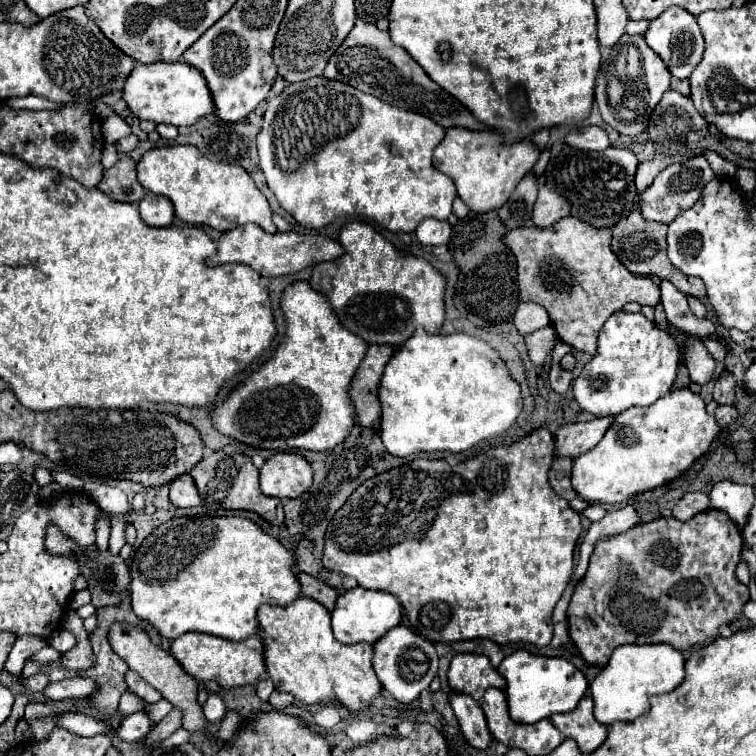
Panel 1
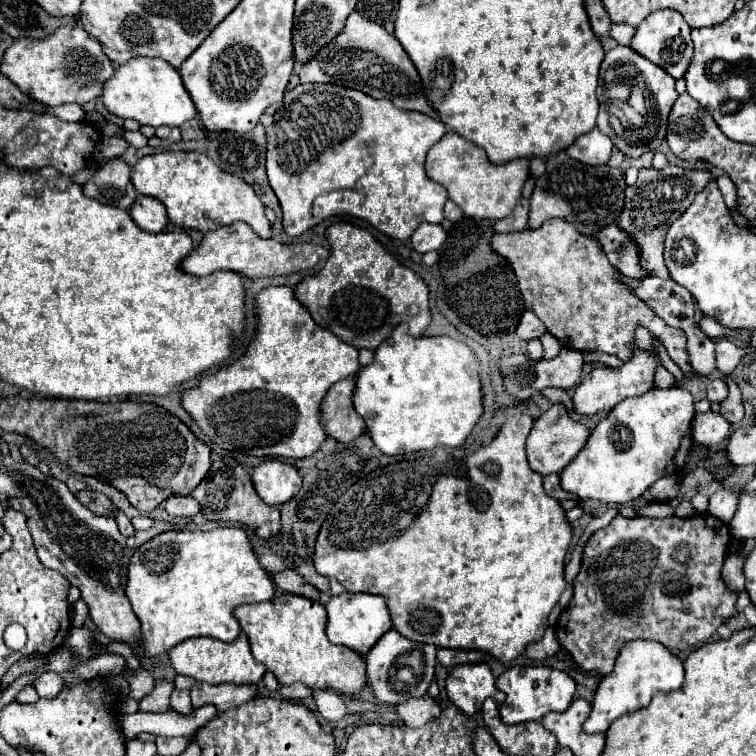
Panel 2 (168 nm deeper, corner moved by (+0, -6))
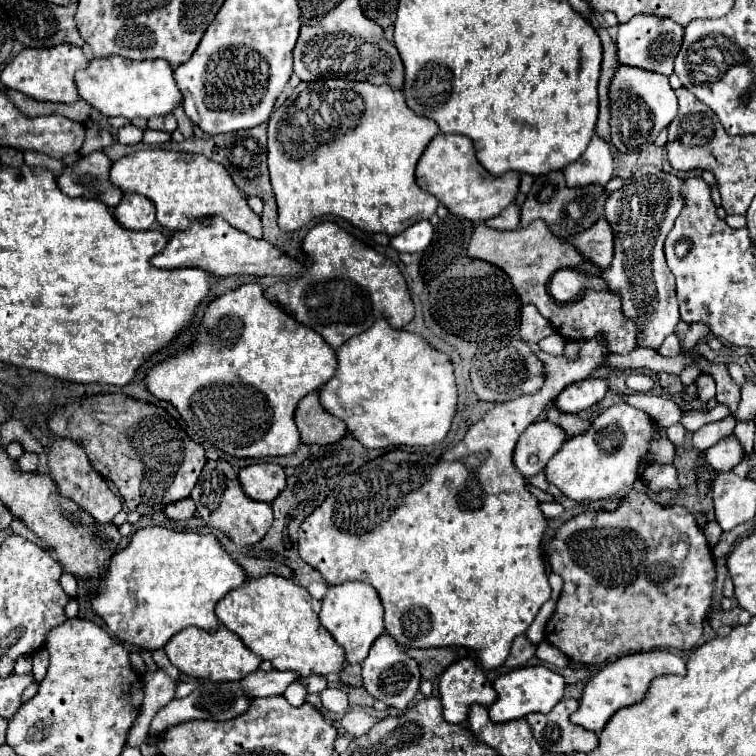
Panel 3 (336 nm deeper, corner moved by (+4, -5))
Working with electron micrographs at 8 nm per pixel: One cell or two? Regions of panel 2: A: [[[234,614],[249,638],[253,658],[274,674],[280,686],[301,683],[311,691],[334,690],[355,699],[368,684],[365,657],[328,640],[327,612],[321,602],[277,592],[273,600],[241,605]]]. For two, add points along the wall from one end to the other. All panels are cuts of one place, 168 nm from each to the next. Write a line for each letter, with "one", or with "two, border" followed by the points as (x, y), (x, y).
A: one

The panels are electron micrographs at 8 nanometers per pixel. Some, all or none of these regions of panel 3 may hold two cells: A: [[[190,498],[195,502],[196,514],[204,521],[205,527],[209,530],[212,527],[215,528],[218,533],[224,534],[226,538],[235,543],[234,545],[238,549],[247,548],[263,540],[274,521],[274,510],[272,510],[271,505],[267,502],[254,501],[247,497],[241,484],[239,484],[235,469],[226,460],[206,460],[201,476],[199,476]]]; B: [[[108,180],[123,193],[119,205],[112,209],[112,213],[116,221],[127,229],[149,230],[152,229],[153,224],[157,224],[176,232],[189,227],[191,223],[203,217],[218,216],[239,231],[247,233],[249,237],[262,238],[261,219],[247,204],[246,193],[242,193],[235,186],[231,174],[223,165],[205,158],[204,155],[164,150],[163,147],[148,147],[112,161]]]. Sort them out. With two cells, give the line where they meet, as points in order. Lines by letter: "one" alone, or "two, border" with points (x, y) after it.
A: one
B: two, border (123, 194), (142, 194), (155, 209), (156, 223)

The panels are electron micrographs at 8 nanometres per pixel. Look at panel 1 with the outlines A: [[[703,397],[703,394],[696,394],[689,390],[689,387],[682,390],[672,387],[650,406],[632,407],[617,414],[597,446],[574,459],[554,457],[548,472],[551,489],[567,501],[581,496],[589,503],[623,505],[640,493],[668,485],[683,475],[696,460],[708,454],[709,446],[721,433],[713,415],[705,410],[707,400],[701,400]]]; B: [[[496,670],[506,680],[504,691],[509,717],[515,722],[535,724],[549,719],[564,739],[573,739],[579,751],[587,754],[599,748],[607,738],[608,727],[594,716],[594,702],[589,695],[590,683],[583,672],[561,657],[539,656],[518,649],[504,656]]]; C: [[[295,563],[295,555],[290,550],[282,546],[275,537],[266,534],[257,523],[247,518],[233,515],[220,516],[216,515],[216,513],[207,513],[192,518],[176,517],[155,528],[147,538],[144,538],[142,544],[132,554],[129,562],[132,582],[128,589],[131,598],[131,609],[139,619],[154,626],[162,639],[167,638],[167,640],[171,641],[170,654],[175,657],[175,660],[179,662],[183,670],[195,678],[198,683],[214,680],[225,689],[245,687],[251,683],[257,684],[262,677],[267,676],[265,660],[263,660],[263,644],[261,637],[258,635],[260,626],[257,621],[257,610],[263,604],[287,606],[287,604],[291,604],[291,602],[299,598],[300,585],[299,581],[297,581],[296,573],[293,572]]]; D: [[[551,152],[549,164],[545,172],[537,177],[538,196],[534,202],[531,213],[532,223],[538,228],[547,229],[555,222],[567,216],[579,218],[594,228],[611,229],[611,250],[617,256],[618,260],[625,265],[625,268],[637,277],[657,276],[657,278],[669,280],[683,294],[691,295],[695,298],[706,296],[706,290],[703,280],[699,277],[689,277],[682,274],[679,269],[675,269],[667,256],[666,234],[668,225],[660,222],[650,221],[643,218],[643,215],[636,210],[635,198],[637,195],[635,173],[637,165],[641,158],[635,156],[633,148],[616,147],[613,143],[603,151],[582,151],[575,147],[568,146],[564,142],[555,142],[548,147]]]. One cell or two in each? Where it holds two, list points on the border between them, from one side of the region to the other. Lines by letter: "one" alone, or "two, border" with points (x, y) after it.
A: two, border (573, 459), (569, 478), (572, 489), (578, 495)
B: two, border (588, 694), (573, 709), (555, 712), (547, 718)
C: two, border (257, 635), (232, 641), (218, 635), (187, 631), (171, 641)
D: two, border (635, 209), (622, 218), (610, 228)

